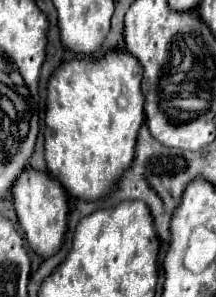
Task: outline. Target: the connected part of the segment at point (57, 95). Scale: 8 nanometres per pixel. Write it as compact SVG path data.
M108 51L96 61L66 61L50 77L46 89L46 117L44 117L44 149L46 165L70 197L96 201L106 195L114 183L132 165L134 145L140 125L144 123L144 97L140 91L142 65L128 51Z

